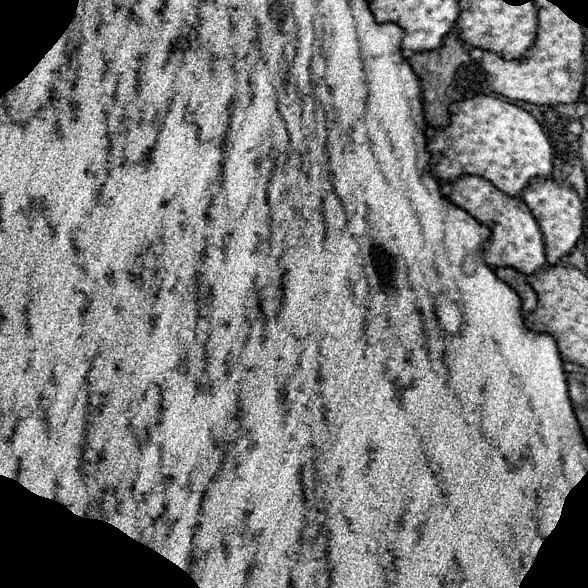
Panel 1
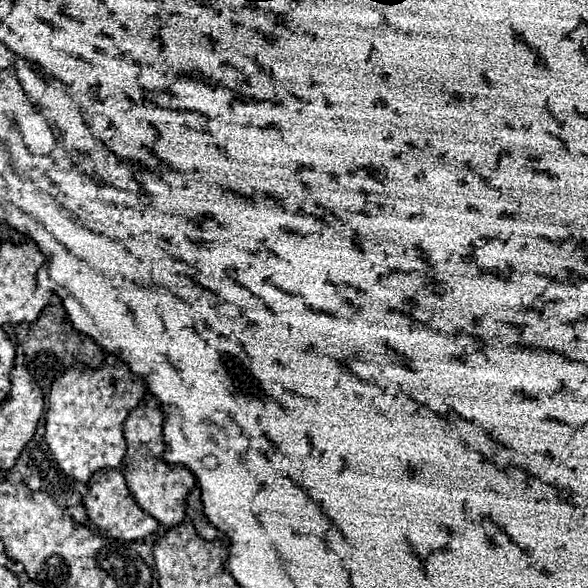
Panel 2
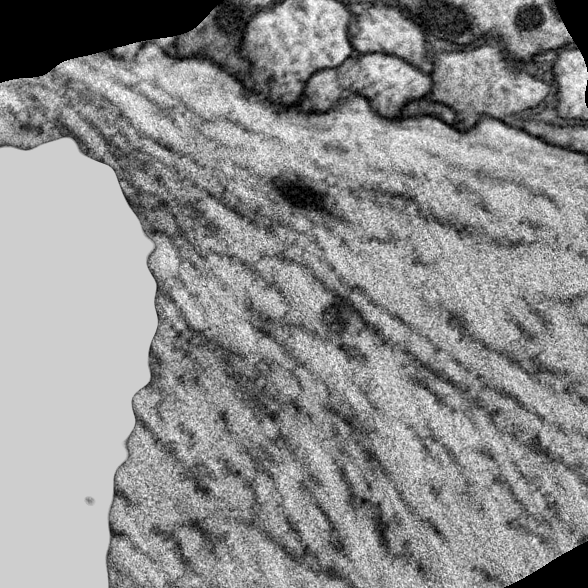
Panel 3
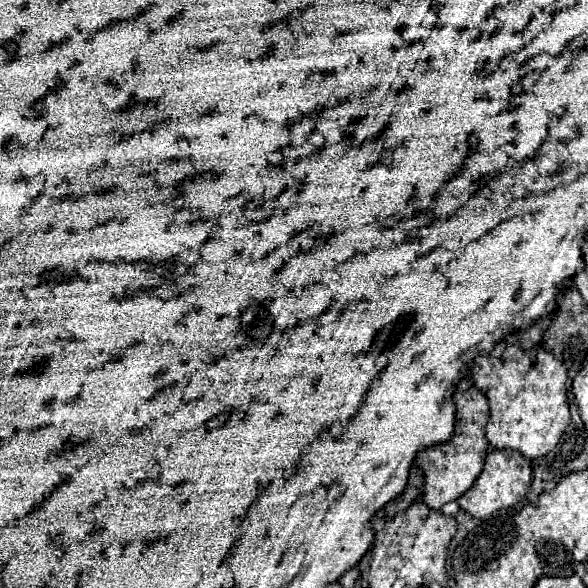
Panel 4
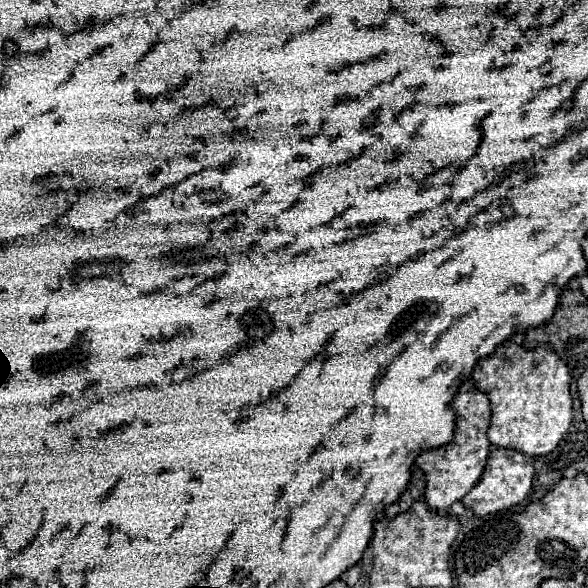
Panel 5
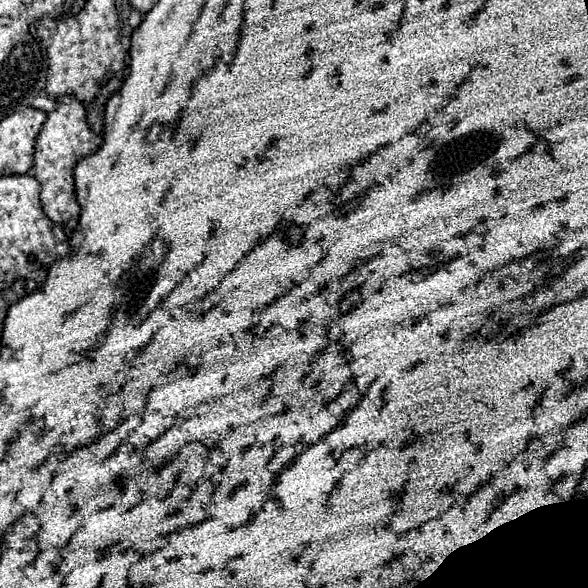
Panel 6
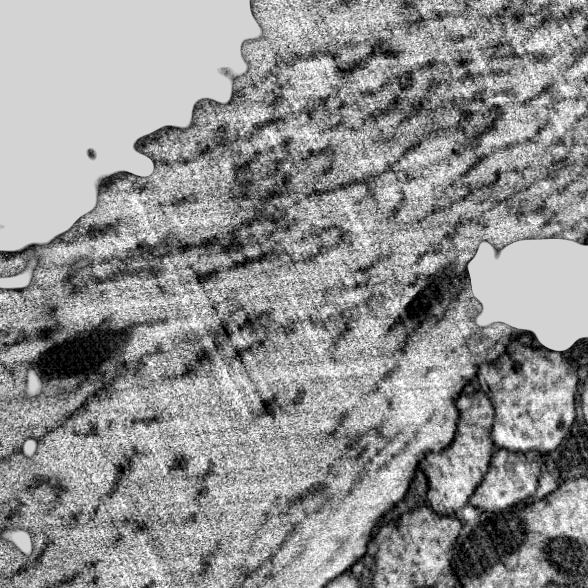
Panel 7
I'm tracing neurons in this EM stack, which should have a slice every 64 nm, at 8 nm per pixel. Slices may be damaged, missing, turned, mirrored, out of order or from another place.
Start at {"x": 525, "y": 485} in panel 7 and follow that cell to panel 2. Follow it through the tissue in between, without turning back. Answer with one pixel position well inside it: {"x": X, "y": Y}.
{"x": 109, "y": 505}

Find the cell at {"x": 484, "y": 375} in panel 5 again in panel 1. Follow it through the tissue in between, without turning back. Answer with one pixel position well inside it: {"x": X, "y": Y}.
{"x": 487, "y": 136}

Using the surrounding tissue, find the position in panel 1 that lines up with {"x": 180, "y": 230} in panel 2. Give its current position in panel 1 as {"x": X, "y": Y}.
{"x": 284, "y": 124}

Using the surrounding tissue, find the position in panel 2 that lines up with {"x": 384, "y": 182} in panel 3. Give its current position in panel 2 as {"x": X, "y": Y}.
{"x": 249, "y": 449}

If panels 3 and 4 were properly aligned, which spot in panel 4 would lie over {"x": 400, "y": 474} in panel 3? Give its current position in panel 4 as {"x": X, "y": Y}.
{"x": 86, "y": 316}

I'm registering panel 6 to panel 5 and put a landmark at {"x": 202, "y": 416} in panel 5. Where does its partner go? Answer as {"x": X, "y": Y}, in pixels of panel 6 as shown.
{"x": 322, "y": 130}

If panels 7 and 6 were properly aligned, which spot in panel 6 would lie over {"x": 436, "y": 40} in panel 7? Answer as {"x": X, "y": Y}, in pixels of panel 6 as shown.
{"x": 190, "y": 553}

